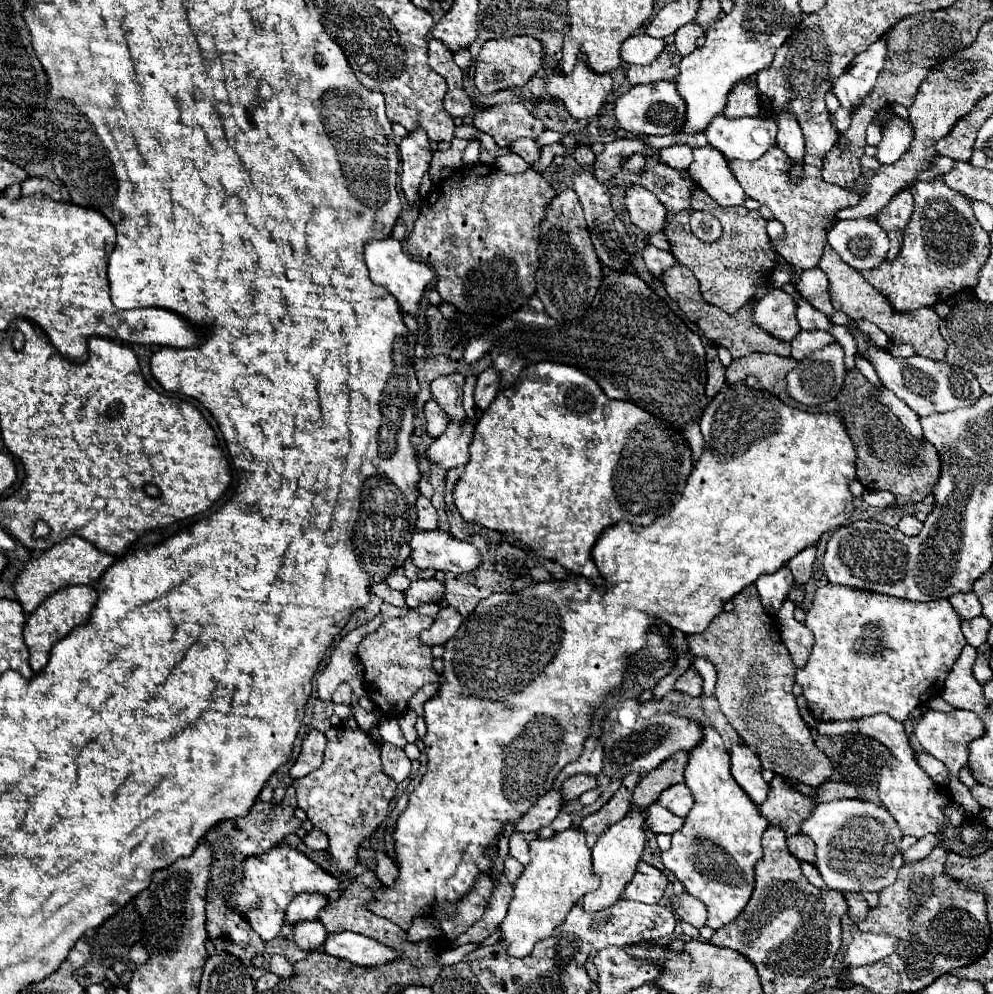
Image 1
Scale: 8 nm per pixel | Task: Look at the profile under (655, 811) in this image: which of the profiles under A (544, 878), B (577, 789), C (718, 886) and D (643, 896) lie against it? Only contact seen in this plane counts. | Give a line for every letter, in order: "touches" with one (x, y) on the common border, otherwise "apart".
A: apart
B: apart
C: touches (680, 828)
D: apart

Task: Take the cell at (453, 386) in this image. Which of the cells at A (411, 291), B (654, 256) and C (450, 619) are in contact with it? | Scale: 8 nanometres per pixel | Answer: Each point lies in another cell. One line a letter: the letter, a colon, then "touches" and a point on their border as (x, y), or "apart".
A: apart
B: apart
C: apart

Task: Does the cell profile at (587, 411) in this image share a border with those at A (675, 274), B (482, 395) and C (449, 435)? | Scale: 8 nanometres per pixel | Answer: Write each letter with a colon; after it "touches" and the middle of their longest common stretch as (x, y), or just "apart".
A: apart
B: touches (491, 402)
C: touches (470, 444)

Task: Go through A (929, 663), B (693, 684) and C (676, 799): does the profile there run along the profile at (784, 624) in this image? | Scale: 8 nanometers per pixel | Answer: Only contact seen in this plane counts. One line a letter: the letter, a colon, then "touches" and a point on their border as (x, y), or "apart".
A: touches (811, 647)
B: apart
C: apart

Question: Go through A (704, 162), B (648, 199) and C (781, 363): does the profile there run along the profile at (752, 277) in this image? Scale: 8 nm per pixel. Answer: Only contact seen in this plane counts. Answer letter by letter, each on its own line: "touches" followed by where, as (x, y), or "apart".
A: touches (713, 198)
B: touches (664, 221)
C: apart

